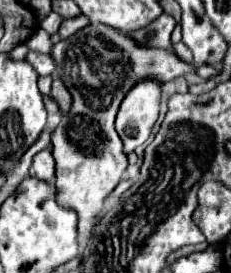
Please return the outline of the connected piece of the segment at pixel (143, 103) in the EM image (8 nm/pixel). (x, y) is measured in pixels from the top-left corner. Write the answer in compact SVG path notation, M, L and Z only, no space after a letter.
M141 81L127 93L117 113L117 133L125 145L125 155L133 153L151 135L151 127L159 115L161 85Z

